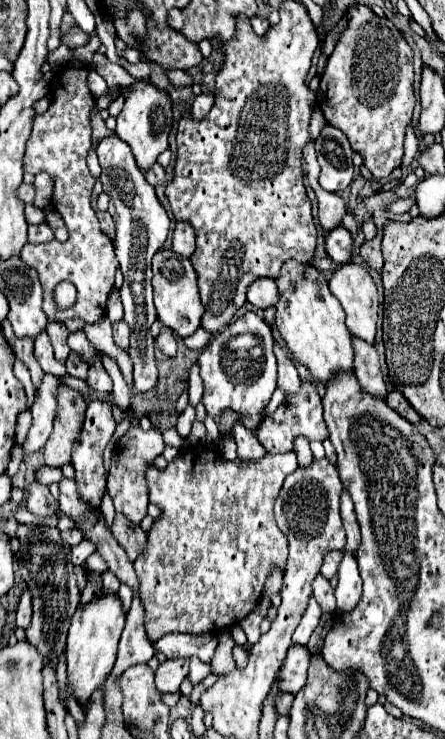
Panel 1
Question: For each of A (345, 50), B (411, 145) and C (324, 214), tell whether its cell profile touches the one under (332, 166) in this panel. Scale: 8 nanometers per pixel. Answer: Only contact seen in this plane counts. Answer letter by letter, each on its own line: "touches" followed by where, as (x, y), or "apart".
A: touches (343, 134)
B: apart
C: touches (330, 191)

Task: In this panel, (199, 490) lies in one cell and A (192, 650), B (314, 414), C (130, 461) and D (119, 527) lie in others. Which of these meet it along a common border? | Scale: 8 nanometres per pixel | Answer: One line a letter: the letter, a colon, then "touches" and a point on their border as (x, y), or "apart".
A: touches (185, 633)
B: touches (280, 452)
C: touches (146, 481)
D: touches (143, 547)

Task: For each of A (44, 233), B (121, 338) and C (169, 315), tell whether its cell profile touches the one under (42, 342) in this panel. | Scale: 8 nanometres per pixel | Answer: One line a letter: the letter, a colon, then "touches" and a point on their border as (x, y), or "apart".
A: apart
B: apart
C: apart

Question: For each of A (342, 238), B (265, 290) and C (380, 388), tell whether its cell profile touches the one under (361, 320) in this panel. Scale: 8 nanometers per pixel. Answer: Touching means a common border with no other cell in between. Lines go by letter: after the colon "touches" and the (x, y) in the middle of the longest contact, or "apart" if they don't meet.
A: touches (344, 264)
B: apart
C: touches (363, 340)

